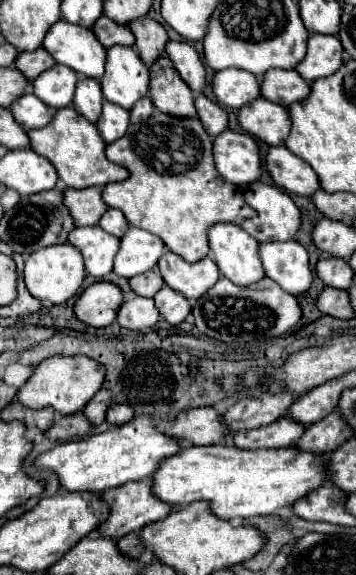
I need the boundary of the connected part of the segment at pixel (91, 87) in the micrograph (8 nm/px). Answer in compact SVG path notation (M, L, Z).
M92 77L80 79L72 107L80 115L84 115L88 121L96 123L96 119L100 117L100 111L102 111L102 103L104 103L104 95L100 91L100 81L96 81Z

